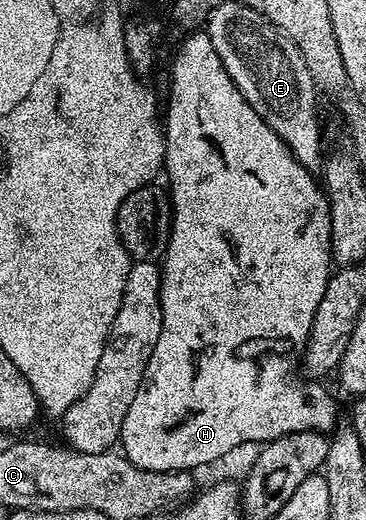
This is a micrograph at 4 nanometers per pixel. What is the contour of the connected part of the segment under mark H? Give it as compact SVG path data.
M200 30L192 32L182 37L183 45L175 52L175 61L171 64L171 97L167 100L167 108L165 104L165 139L167 142L167 155L165 157L165 177L166 183L169 185L169 195L171 197L171 237L169 238L169 246L167 253L161 261L161 290L159 291L159 301L161 302L161 318L163 325L161 326L161 338L157 342L157 346L153 350L153 354L149 354L149 362L145 366L145 374L143 375L143 387L140 388L137 398L133 398L133 406L129 406L129 414L125 414L125 422L121 426L121 434L118 443L121 445L122 455L126 456L129 462L133 462L133 466L137 466L141 470L149 470L150 472L185 472L188 470L196 470L195 468L203 468L206 464L211 464L214 460L219 460L222 456L230 454L234 448L239 448L242 444L255 444L254 446L262 446L268 440L276 440L290 432L321 432L324 434L334 433L337 427L339 412L335 408L327 408L327 392L322 388L322 383L307 382L311 384L302 384L299 380L291 380L295 368L297 372L296 361L300 359L300 348L306 345L311 339L311 327L313 326L313 318L317 314L317 306L321 306L321 298L325 294L325 286L327 285L328 273L323 272L323 264L330 265L331 258L331 211L327 205L327 193L323 191L320 181L313 177L312 169L304 166L301 162L297 162L297 158L289 150L289 146L281 139L274 130L269 127L261 118L261 114L257 114L257 110L253 110L253 106L249 106L249 102L241 94L241 90L237 90L237 86L233 82L233 78L229 78L229 74L225 70L225 66L221 62L221 58L217 58L217 50L213 50L213 42L207 37L206 31Z

